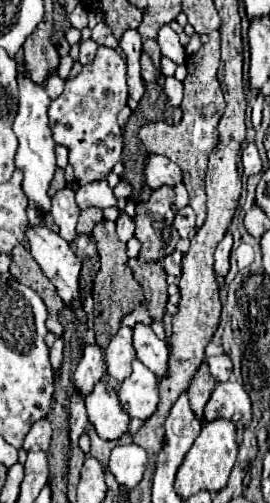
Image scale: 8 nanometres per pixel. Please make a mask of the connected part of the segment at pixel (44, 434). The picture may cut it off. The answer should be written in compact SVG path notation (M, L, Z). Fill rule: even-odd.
M39 420L37 424L33 424L33 428L29 430L29 434L25 436L25 444L23 448L25 450L43 450L47 452L49 450L49 442L51 442L51 424L49 420Z

